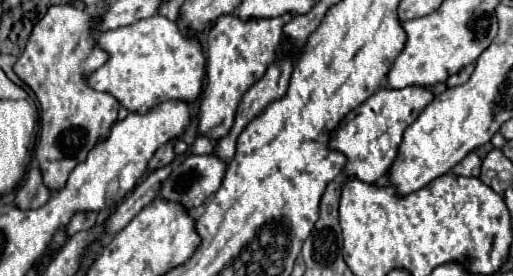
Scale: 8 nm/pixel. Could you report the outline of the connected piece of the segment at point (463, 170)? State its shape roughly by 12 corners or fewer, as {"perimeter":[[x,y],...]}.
{"perimeter":[[470,152],[452,172],[460,176],[478,176],[480,158]]}

